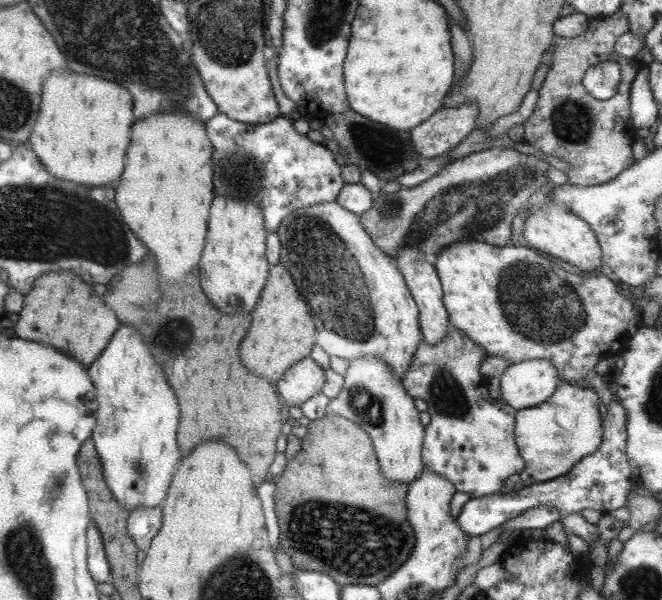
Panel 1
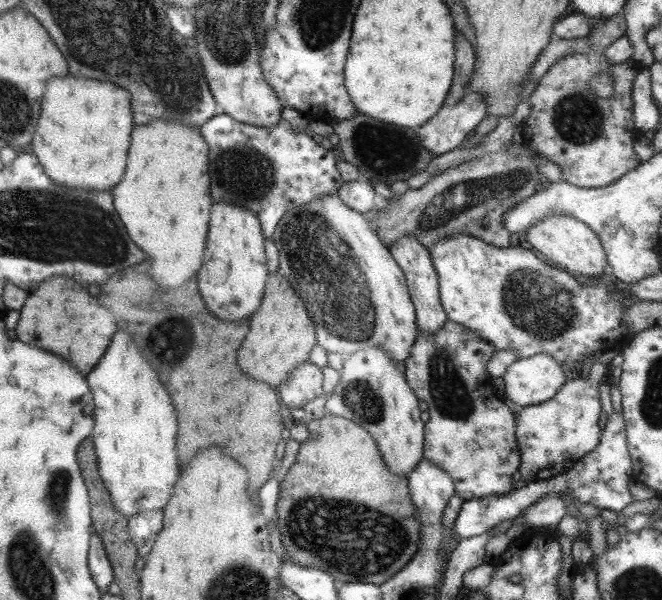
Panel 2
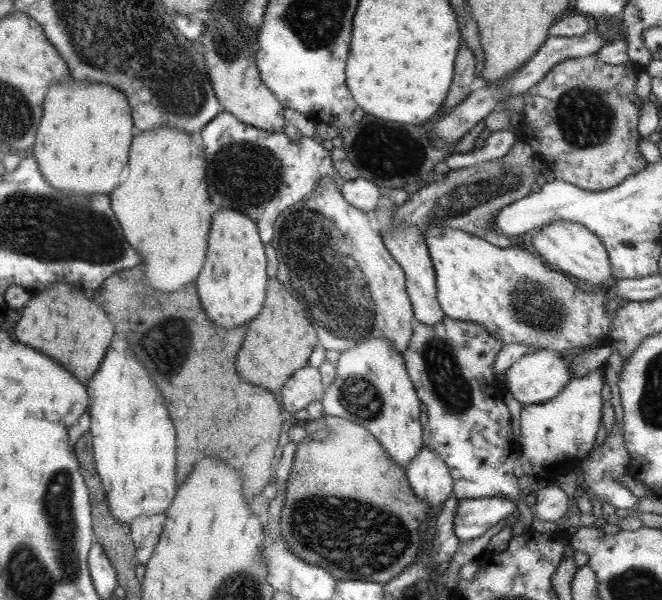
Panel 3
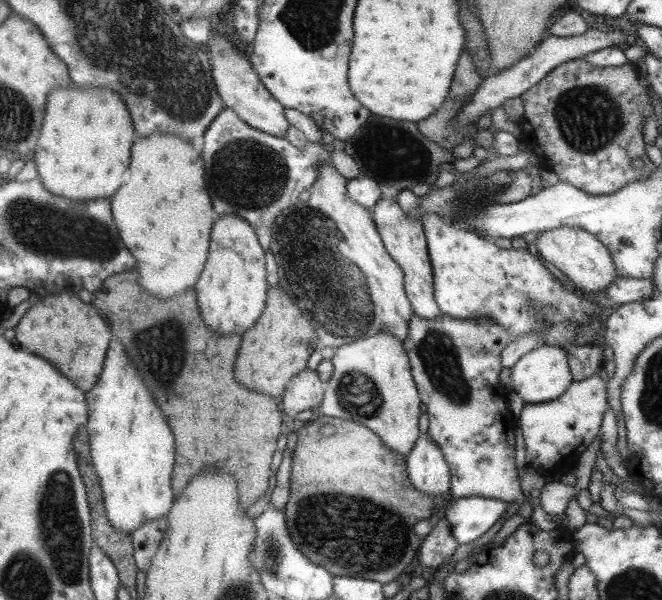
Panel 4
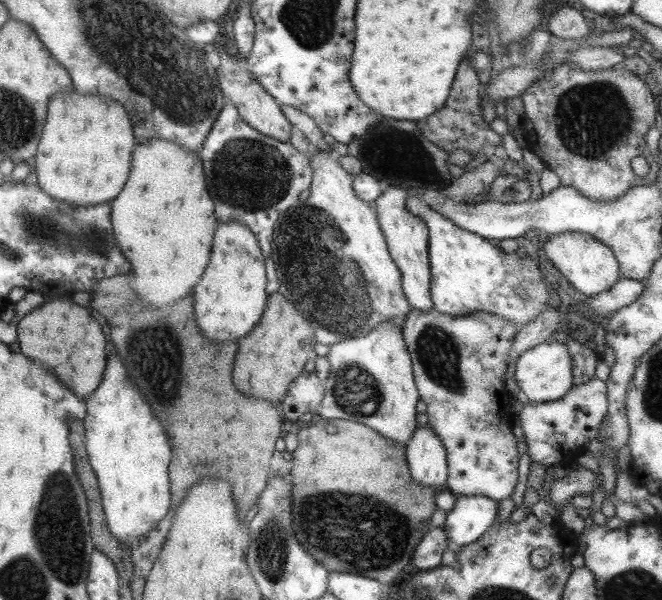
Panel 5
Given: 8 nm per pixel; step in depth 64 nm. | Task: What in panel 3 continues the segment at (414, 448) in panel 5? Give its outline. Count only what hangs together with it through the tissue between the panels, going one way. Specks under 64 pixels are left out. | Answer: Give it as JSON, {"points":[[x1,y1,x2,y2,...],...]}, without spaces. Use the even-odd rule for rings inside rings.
{"points":[[422,445,419,452,406,468,407,478,419,499,432,508,440,508,440,504,453,494,452,476,436,451]]}

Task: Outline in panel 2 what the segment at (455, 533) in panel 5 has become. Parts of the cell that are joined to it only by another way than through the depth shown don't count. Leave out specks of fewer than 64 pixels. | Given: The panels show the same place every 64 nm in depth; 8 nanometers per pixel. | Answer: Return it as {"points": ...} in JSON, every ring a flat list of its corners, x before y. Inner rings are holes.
{"points":[[614,412,608,418,598,446,587,456,584,456,572,469,550,479,527,483,525,487,515,488,510,494,492,495,488,498,464,501,455,520,454,533,460,540,481,536,498,523,516,518,520,512,523,512,544,495,560,495,564,500,568,500,568,493,571,492,572,500,577,508,584,503,591,504,598,510,605,508,620,513,620,510,624,510,628,504,635,501,632,499,628,487,632,466,627,449,626,434,623,414]]}

